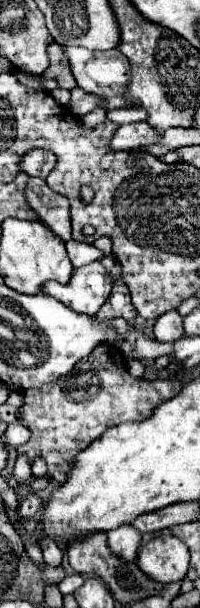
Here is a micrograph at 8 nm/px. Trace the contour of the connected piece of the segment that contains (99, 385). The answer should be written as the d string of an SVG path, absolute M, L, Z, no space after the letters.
M100 343L86 359L80 359L68 375L58 379L58 383L24 391L24 405L18 411L18 421L30 429L32 437L28 439L28 443L18 447L18 455L26 455L30 463L42 457L48 465L50 477L58 483L64 483L68 479L68 473L74 467L76 455L84 451L94 439L98 439L106 429L120 425L124 421L142 421L150 417L160 403L178 395L178 391L180 391L180 383L176 379L154 379L154 381L144 379L142 381L132 377L128 373L128 363L124 359L124 353L112 347L110 343Z

